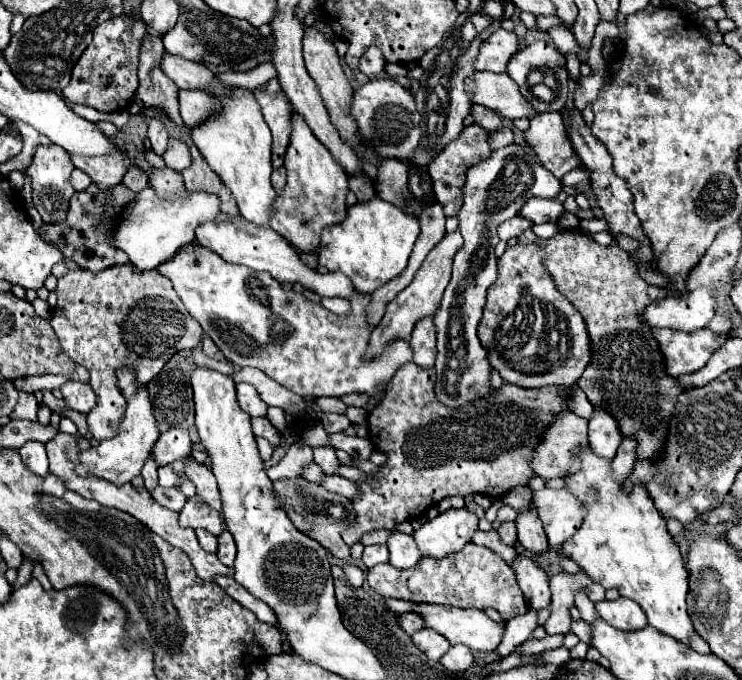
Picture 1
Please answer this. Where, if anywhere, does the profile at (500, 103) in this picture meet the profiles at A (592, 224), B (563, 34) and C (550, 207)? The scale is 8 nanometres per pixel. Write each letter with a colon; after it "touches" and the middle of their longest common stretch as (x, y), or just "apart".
A: apart
B: apart
C: apart

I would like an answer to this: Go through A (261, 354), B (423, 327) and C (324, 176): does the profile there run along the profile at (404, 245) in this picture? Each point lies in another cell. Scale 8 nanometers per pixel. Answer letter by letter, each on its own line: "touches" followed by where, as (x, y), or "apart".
A: touches (363, 293)
B: apart
C: touches (331, 225)

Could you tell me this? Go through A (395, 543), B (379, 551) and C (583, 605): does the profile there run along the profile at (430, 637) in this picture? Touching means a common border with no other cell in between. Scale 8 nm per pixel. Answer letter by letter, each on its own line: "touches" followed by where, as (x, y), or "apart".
A: apart
B: apart
C: apart

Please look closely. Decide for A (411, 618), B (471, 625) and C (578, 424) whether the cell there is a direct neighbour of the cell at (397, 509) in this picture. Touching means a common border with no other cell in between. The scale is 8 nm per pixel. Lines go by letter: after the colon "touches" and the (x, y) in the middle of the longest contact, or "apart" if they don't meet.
A: apart
B: apart
C: touches (541, 440)

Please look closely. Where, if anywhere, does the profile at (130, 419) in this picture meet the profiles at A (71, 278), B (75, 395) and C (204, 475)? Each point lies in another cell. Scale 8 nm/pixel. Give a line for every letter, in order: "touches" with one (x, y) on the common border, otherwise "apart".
A: touches (123, 396)
B: apart
C: apart

